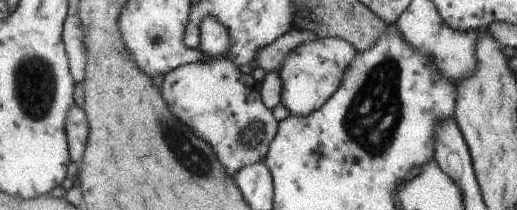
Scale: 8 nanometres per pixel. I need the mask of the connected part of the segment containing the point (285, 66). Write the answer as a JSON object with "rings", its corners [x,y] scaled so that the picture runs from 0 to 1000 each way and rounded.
{"rings":[[[652,176],[615,181],[565,233],[534,338],[545,381],[545,500],[573,557],[592,557],[619,519],[658,414],[663,348],[689,257],[683,214]]]}

